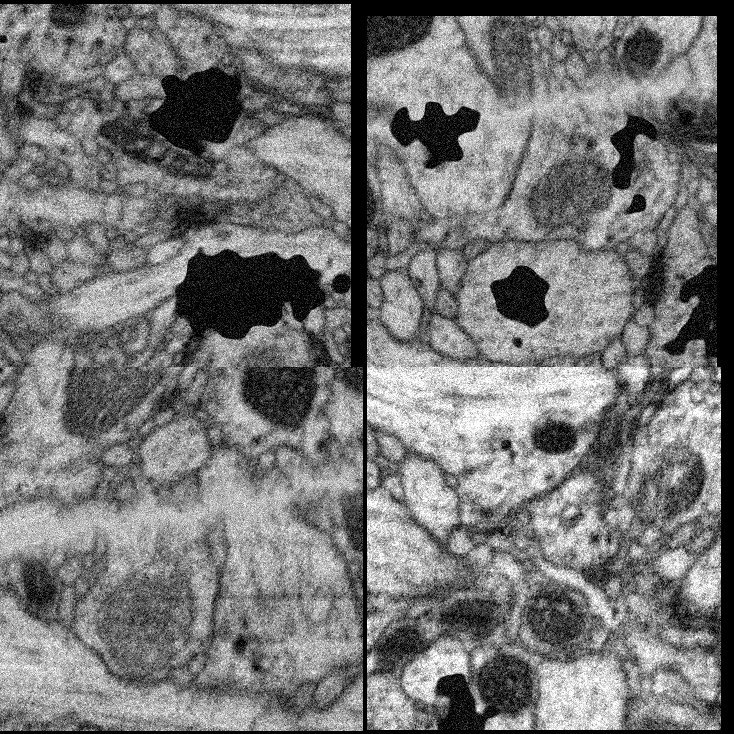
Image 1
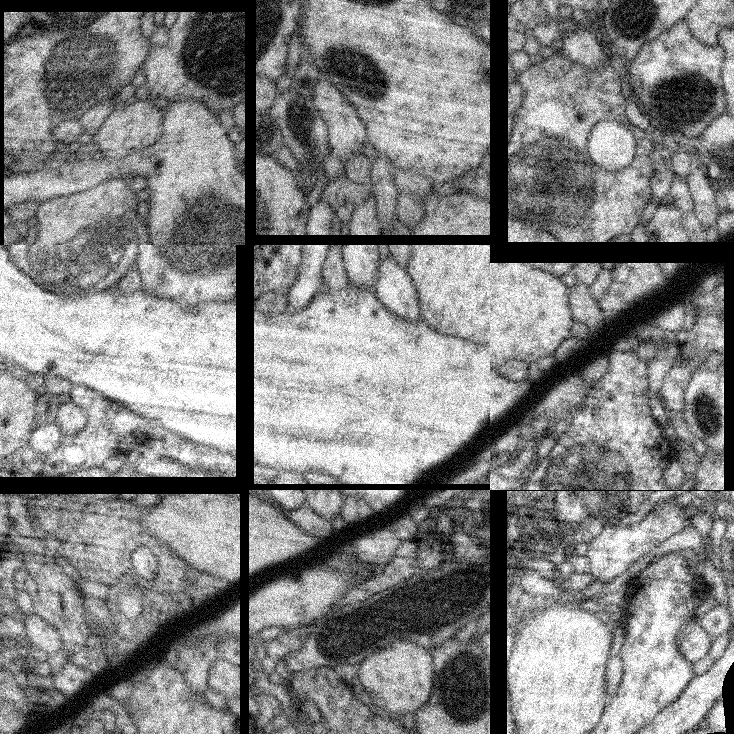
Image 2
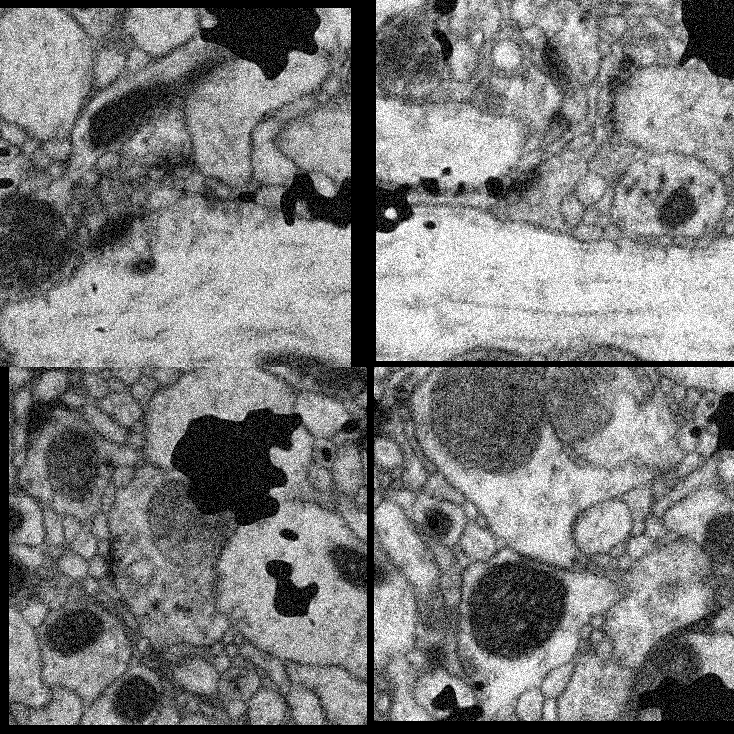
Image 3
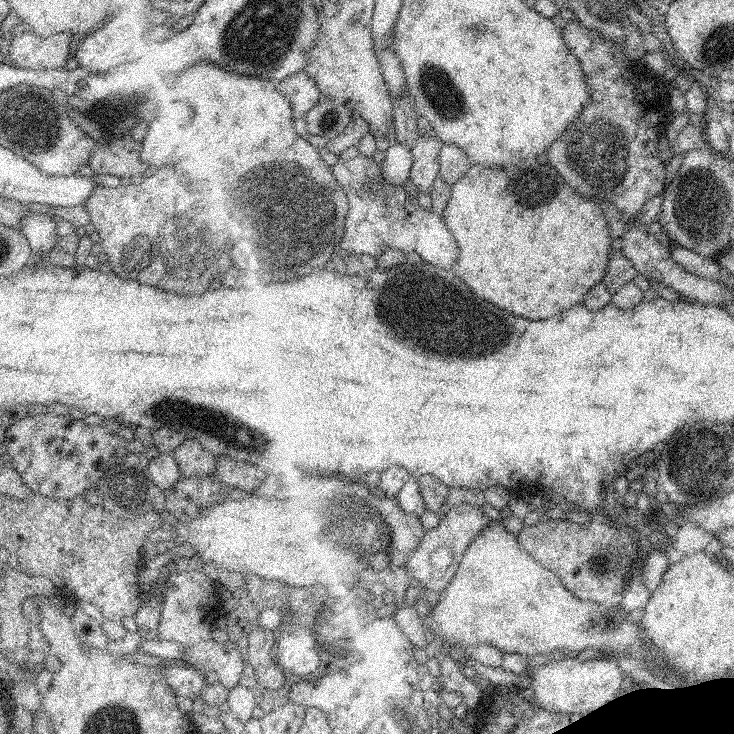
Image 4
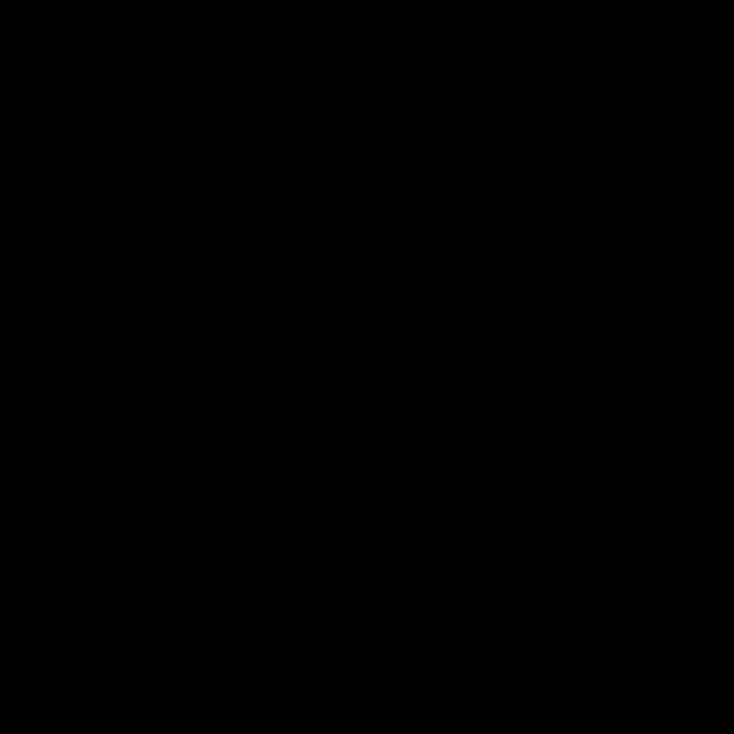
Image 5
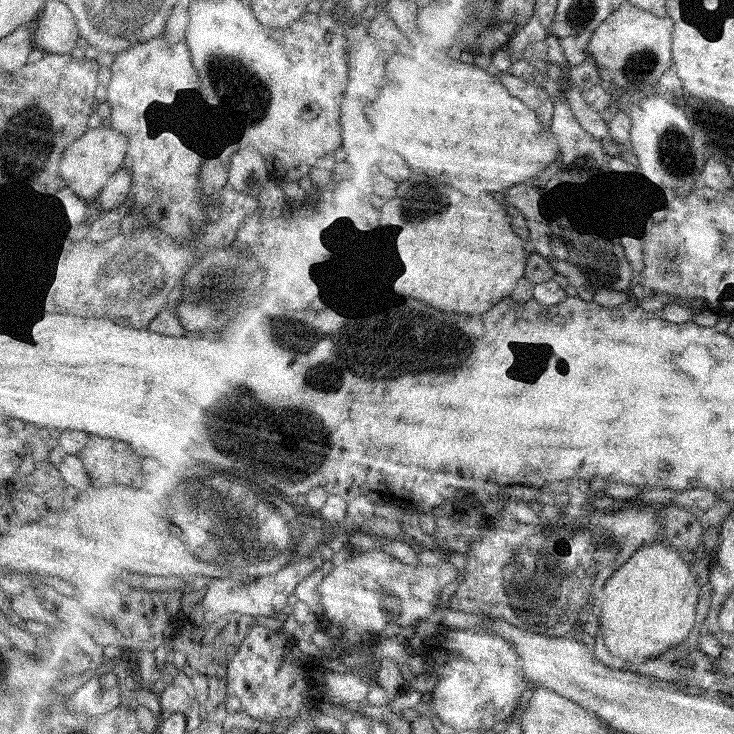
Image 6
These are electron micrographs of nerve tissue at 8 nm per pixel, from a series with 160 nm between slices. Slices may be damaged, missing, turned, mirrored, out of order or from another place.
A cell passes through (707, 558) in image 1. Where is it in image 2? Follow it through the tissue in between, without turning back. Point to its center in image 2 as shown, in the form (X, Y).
(654, 674)

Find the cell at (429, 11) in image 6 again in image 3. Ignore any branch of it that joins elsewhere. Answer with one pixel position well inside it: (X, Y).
(267, 708)

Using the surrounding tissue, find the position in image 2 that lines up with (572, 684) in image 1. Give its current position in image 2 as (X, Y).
(540, 667)

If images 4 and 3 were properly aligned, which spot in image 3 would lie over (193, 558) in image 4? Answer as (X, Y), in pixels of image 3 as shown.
(565, 113)

